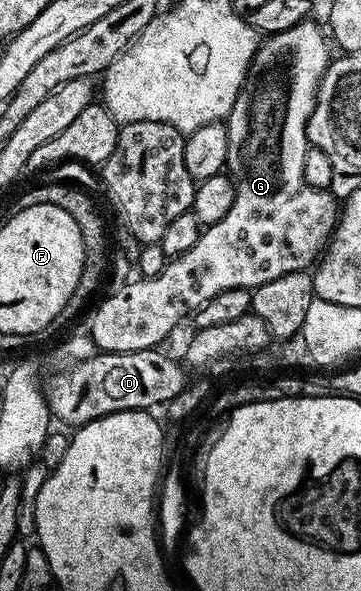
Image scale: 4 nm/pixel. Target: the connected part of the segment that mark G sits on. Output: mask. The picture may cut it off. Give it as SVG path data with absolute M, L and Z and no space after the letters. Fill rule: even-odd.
M308 19L302 21L297 27L289 27L289 31L281 31L280 33L272 33L260 44L255 50L255 57L251 60L251 67L247 74L247 80L243 82L241 91L237 95L237 99L233 103L231 112L225 118L227 134L229 135L229 155L227 156L226 172L232 181L235 182L235 198L233 199L233 207L229 207L229 215L225 215L225 219L221 219L217 223L206 226L200 232L197 243L193 243L193 247L189 247L189 251L185 255L168 260L164 269L156 277L143 277L128 280L127 284L120 285L111 293L99 306L95 309L95 314L91 317L91 330L89 336L95 344L96 350L104 353L124 353L125 351L141 351L142 349L153 349L162 346L162 341L174 331L179 325L179 320L183 316L194 314L205 303L209 303L209 299L213 299L213 295L217 295L221 291L229 291L230 289L249 289L255 290L265 283L269 283L269 279L277 279L281 275L289 275L289 271L301 271L302 269L310 270L313 263L318 262L321 254L326 250L327 242L331 240L331 234L335 231L335 226L339 220L341 212L340 202L334 193L325 189L315 189L305 179L305 155L309 148L307 139L307 124L309 123L309 115L315 106L315 96L319 90L319 84L323 78L323 73L329 64L329 56L327 57L328 38L314 25L314 20Z

